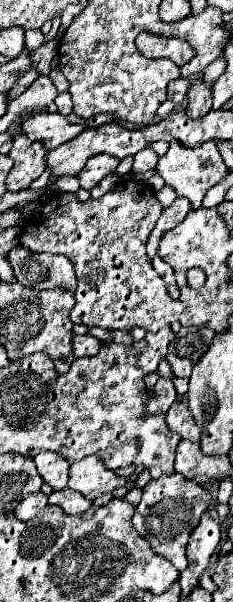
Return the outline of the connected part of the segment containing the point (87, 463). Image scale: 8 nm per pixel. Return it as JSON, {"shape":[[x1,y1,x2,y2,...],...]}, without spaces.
{"shape":[[97,455,83,457,81,461,73,463,69,471,69,487,91,501,103,493,111,493,113,489,123,487,125,483,127,479,109,471]]}

